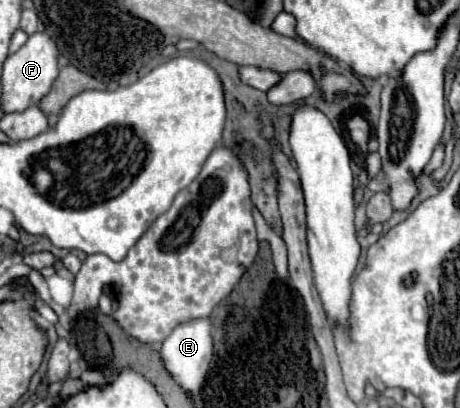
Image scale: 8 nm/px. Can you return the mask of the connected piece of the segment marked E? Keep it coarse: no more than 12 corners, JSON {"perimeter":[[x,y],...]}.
{"perimeter":[[209,317],[177,325],[161,359],[179,387],[199,391],[213,355]]}

